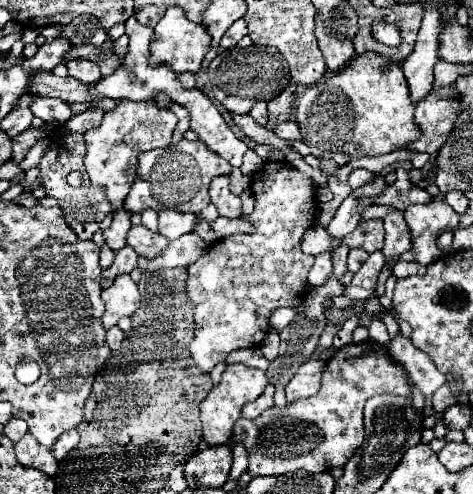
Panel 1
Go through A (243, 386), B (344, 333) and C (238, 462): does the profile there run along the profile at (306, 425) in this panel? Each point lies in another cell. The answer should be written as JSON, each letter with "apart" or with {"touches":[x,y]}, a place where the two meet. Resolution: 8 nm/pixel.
{"A":{"touches":[232,430]},"B":{"touches":[344,345]},"C":{"touches":[245,451]}}

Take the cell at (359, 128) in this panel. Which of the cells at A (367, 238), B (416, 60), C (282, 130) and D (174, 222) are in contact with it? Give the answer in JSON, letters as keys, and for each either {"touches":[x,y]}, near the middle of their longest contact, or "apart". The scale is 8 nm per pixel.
{"A":"apart","B":{"touches":[407,84]},"C":{"touches":[298,128]},"D":"apart"}

